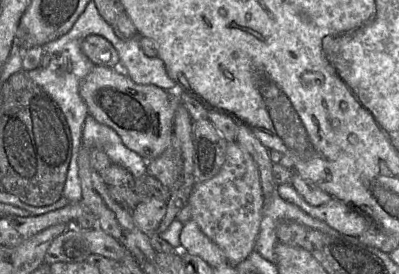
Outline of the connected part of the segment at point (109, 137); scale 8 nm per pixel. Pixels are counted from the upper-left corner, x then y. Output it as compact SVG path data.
M90 115L82 128L81 147L103 151L111 163L130 171L135 181L147 173L147 161L125 146L115 130L97 122Z

